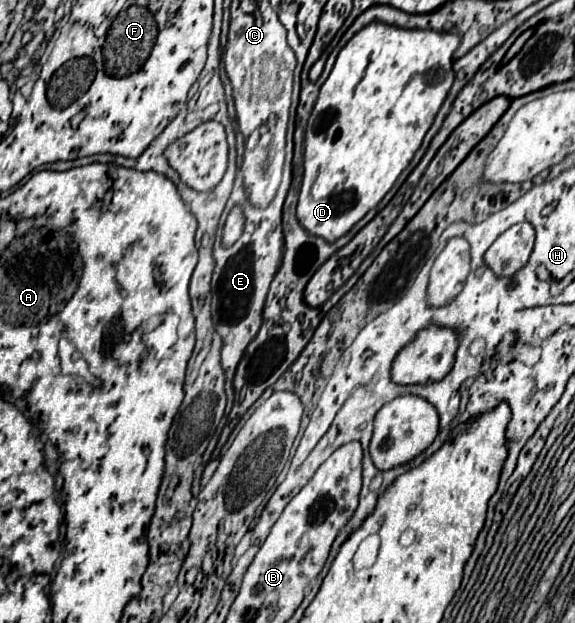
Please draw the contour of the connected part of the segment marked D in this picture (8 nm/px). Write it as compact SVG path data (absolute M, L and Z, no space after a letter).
M374 20L340 50L330 76L320 88L304 136L304 180L296 218L310 234L334 242L386 196L420 148L454 82L452 52L458 44L460 36L454 32L410 30Z

